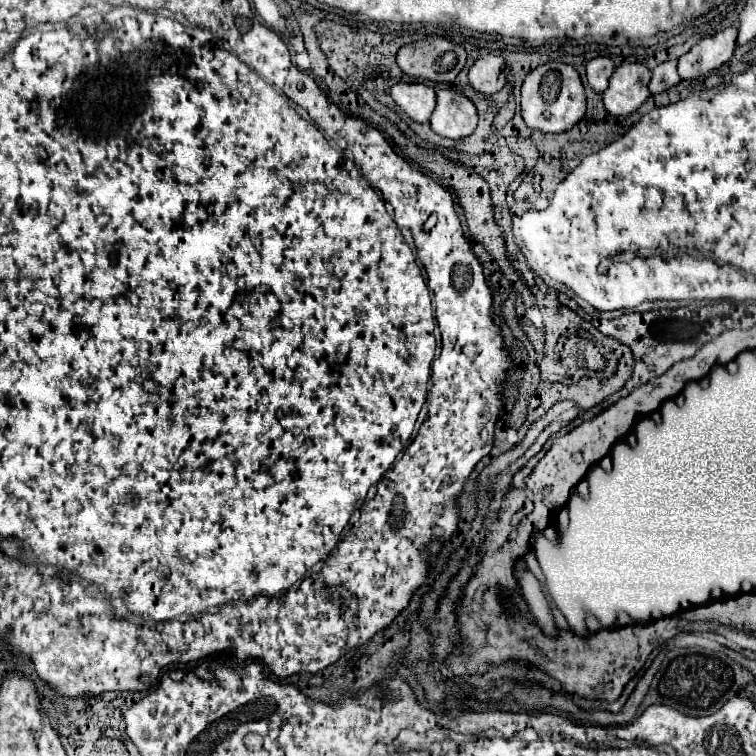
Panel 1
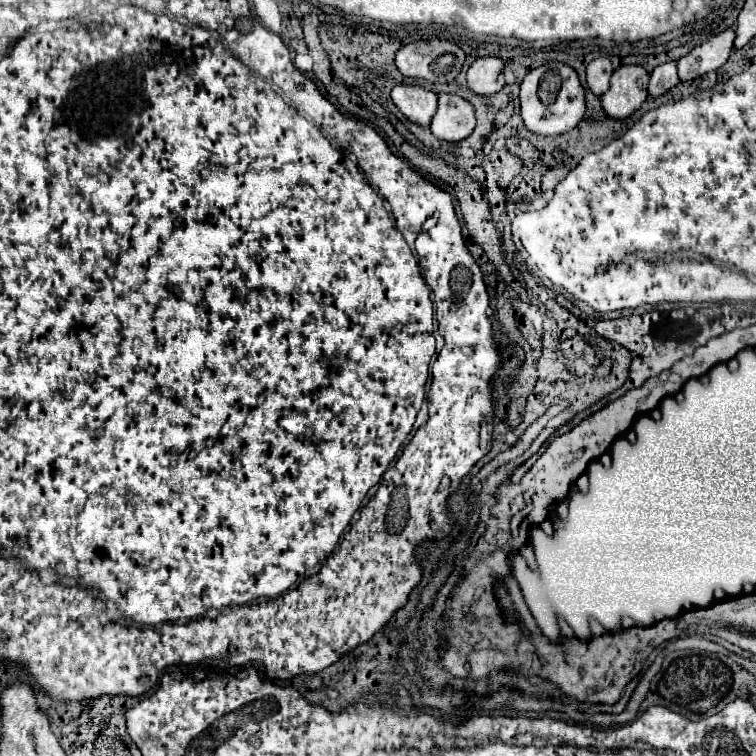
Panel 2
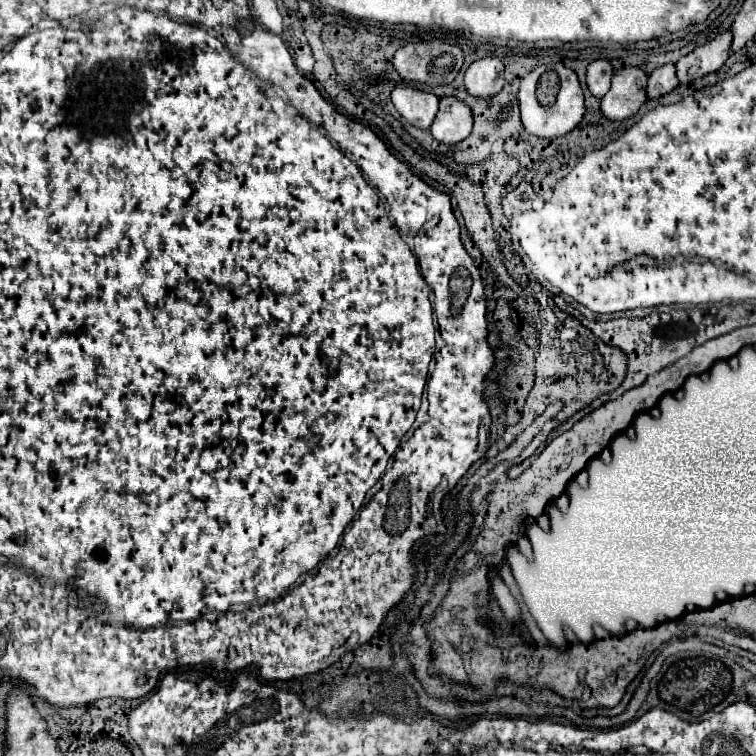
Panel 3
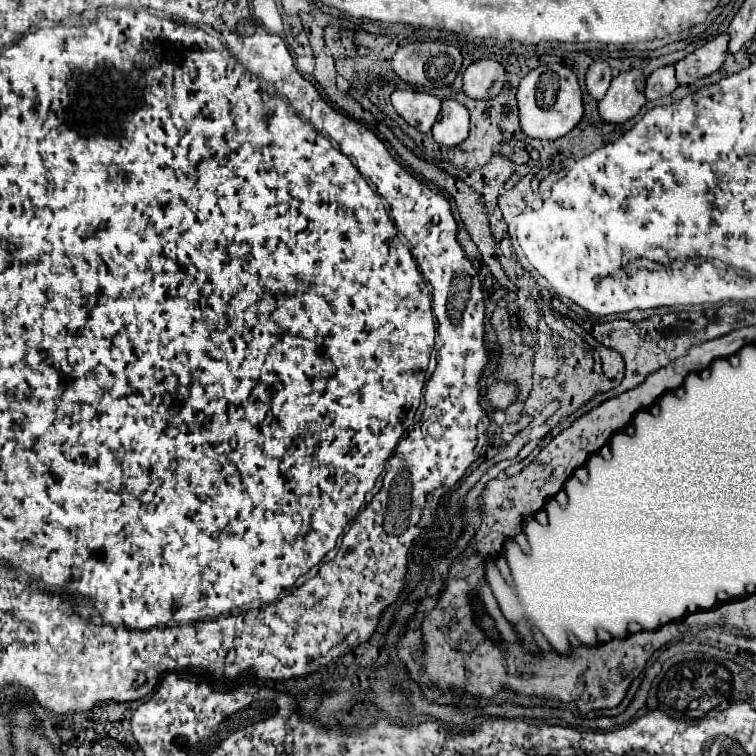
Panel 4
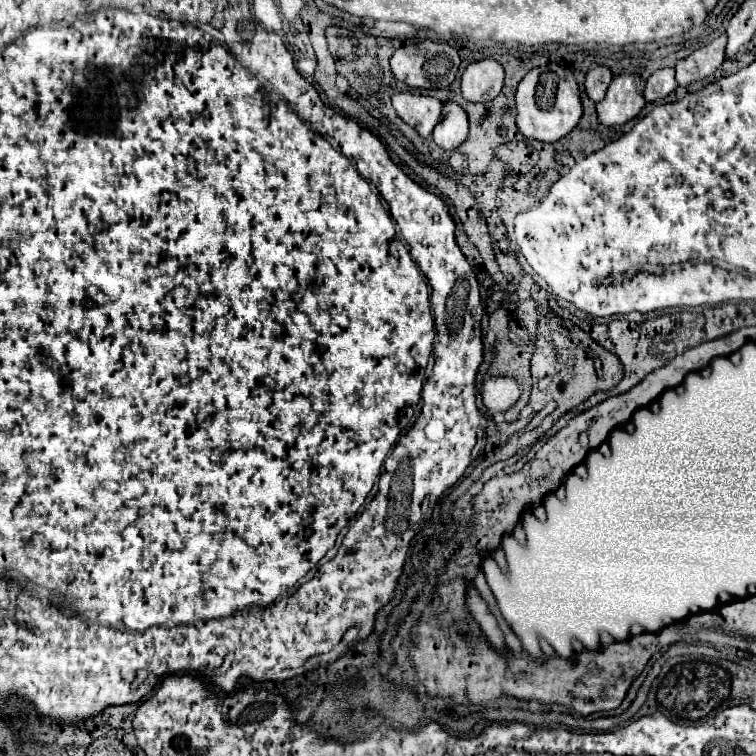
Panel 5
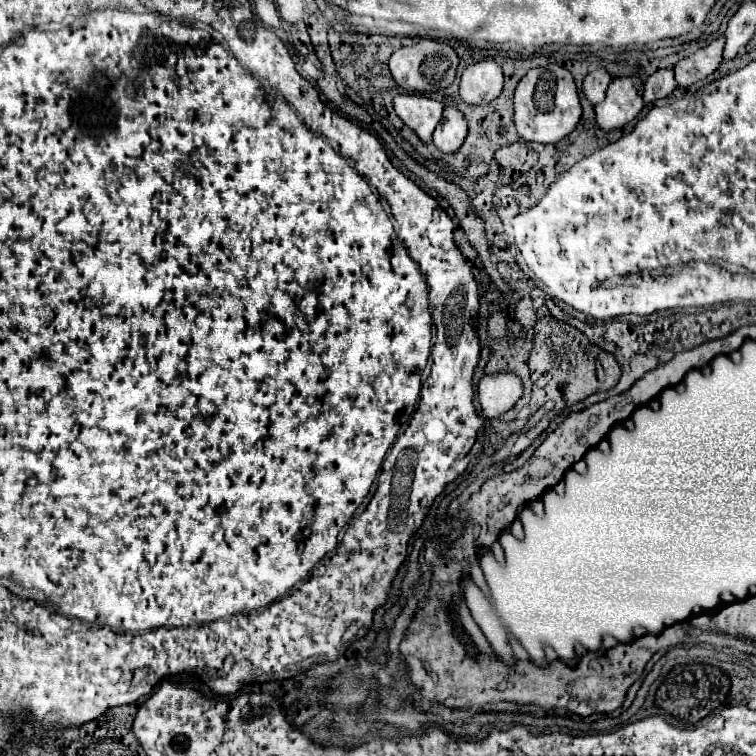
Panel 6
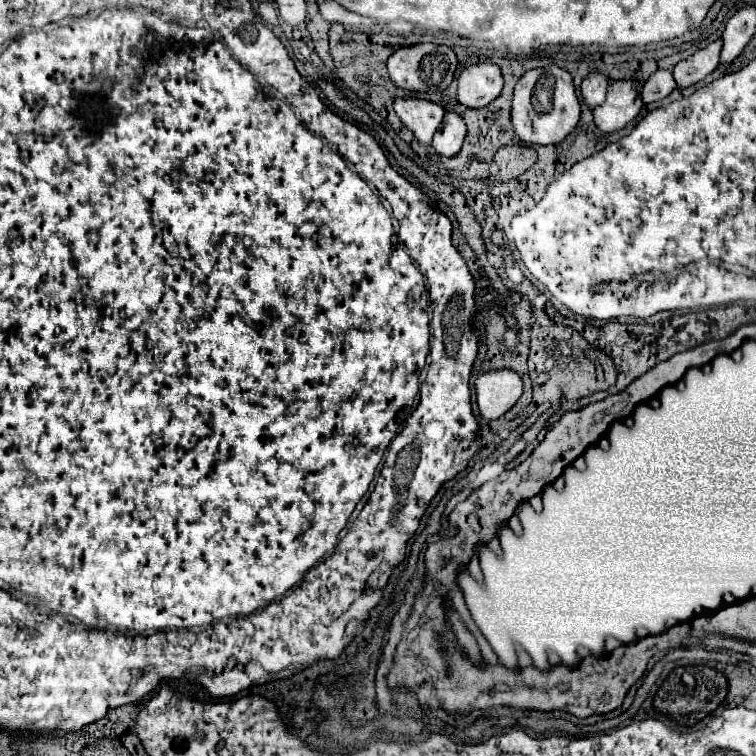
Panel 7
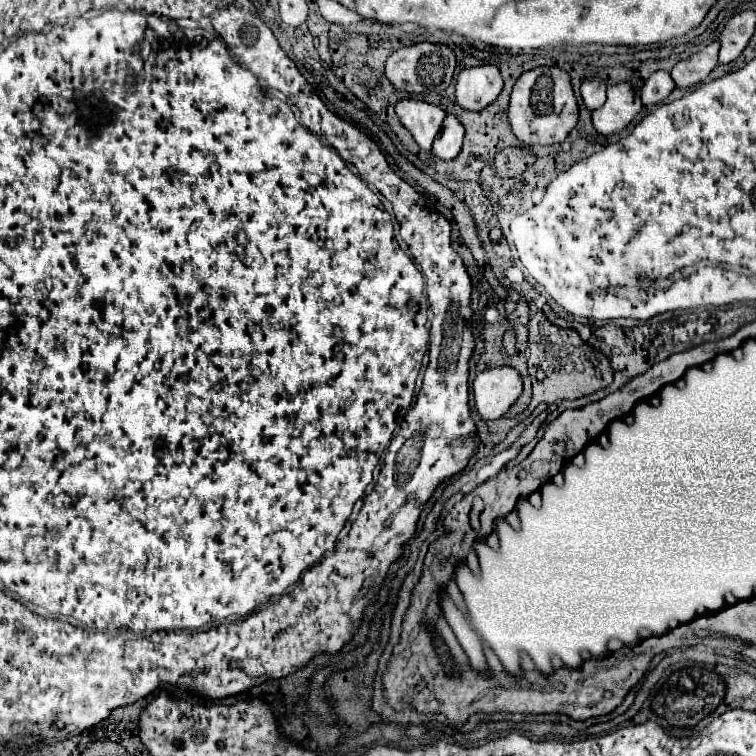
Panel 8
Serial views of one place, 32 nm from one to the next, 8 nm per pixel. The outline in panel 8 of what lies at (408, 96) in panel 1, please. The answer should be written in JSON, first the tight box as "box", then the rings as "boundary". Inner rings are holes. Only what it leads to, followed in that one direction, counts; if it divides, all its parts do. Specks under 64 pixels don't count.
{"box":[396,98,446,152],"boundary":[[[410,98],[410,100],[400,100],[396,104],[396,114],[398,114],[402,126],[406,130],[410,130],[416,144],[422,150],[430,152],[432,142],[442,128],[446,112],[440,110],[438,106],[428,104],[428,102],[420,102],[420,100]]]}

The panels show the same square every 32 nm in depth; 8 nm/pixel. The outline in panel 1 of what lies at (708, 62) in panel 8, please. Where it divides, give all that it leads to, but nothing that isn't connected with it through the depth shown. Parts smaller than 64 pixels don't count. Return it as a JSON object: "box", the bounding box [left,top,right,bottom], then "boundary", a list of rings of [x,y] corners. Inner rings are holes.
{"box":[678,28,736,80],"boundary":[[[726,28],[700,44],[696,44],[688,54],[678,60],[678,74],[682,80],[698,78],[710,70],[720,68],[730,60],[736,46],[736,28]]]}

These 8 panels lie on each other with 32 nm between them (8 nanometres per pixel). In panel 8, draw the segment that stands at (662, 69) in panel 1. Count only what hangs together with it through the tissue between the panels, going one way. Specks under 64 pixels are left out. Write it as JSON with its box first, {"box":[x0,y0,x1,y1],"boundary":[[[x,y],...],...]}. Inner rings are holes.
{"box":[642,70,674,106],"boundary":[[[664,70],[654,72],[654,74],[646,80],[646,84],[642,86],[642,104],[644,104],[644,106],[658,104],[658,102],[662,102],[672,90],[674,90],[674,82],[672,82],[670,74],[664,72]]]}

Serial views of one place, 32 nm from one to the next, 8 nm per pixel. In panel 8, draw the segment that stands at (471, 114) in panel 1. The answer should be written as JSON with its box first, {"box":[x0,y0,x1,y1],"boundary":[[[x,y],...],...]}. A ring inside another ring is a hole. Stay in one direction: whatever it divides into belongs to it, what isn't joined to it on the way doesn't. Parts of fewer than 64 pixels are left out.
{"box":[432,114,464,160],"boundary":[[[448,114],[432,146],[432,154],[440,160],[454,160],[460,154],[462,138],[464,138],[464,126],[454,116]]]}

